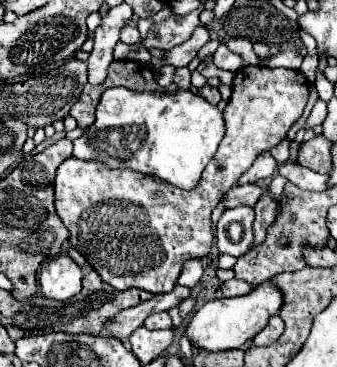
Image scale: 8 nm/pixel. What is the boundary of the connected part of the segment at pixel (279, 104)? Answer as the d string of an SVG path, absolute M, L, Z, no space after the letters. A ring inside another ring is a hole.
M245 66L235 74L233 94L223 110L225 138L221 140L213 160L205 166L199 184L191 190L177 188L165 180L145 176L133 170L109 170L97 162L83 162L67 158L55 176L55 208L63 224L71 232L71 246L79 250L97 274L117 290L143 288L151 294L171 292L177 284L181 268L191 258L203 258L209 254L213 244L211 234L211 212L219 204L221 196L237 184L239 176L255 162L261 152L271 150L287 138L289 128L303 116L309 96L307 78L299 70L267 68L267 66ZM137 234L143 238L137 244Z

